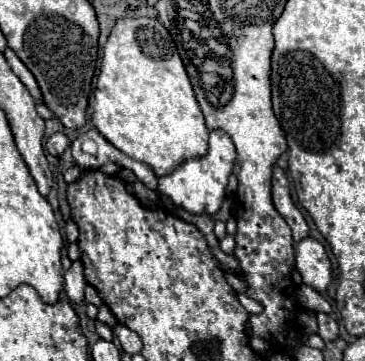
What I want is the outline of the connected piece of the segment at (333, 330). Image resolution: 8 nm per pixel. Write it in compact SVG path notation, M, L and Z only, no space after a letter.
M317 313L317 321L319 321L317 333L323 341L335 341L339 337L339 327L327 313Z

